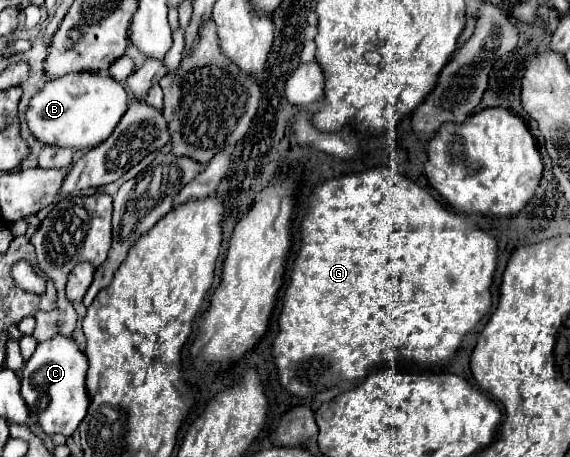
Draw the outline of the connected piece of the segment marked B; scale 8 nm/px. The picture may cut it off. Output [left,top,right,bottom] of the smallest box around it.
[25,72,127,150]

